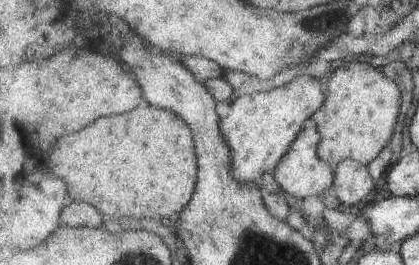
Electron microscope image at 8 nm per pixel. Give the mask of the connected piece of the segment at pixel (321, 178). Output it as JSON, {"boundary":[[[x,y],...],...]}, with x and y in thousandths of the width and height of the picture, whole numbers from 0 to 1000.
{"boundary":[[[726,487],[692,555],[690,574],[666,604],[659,634],[652,638],[654,672],[673,713],[714,751],[752,743],[773,721],[790,713],[797,698],[800,638],[776,604],[761,592],[759,547],[768,517],[752,487]]]}

